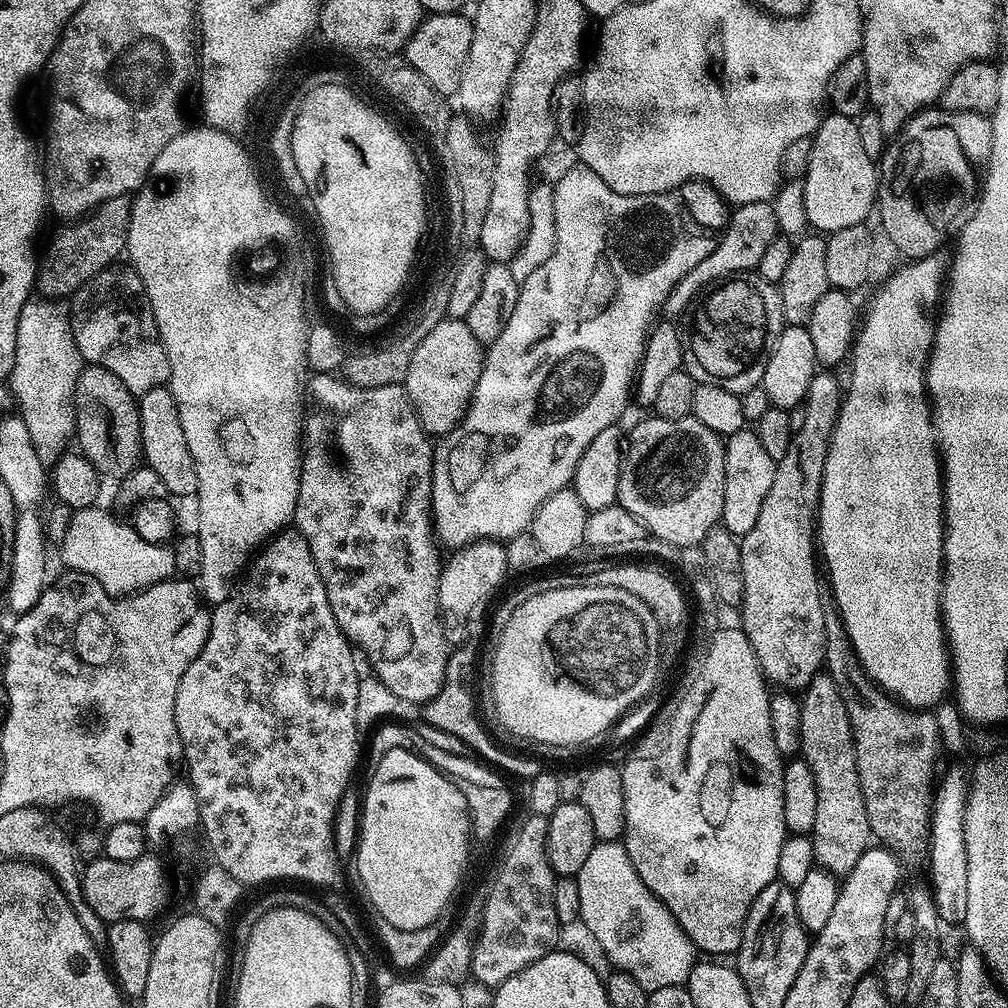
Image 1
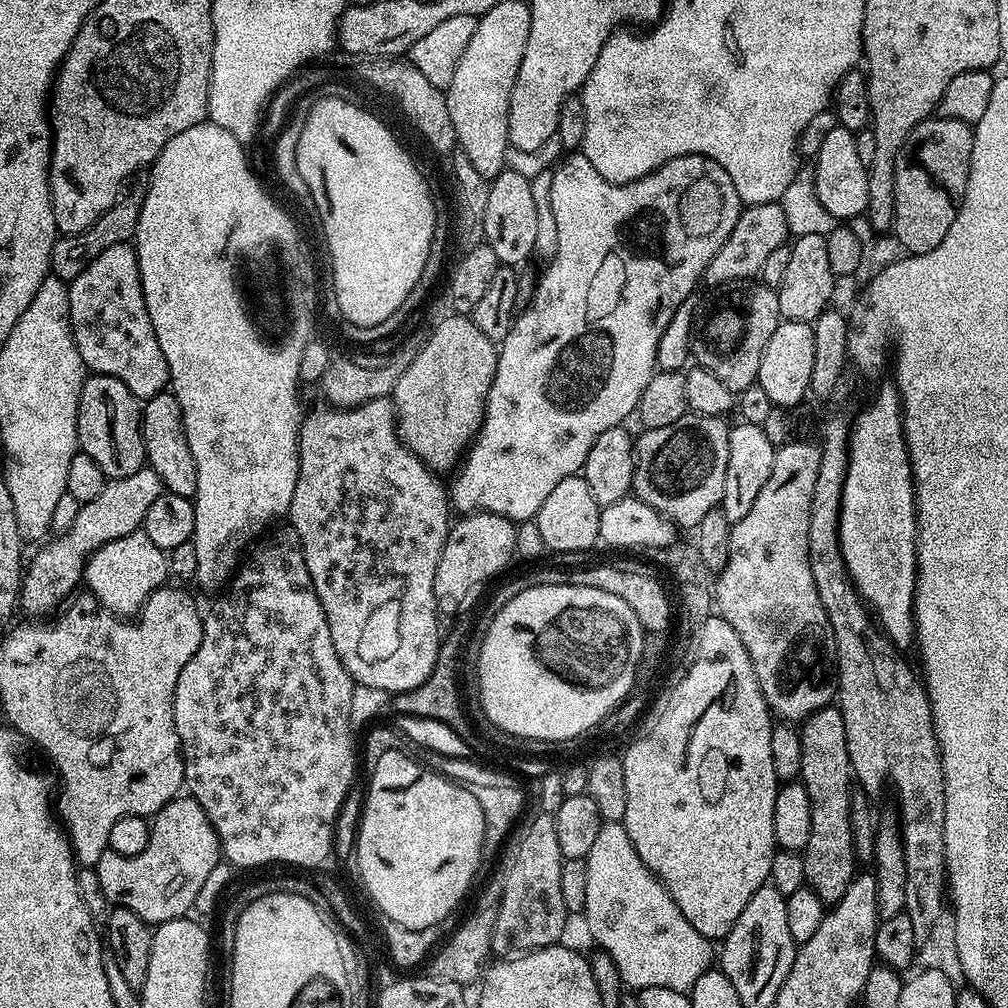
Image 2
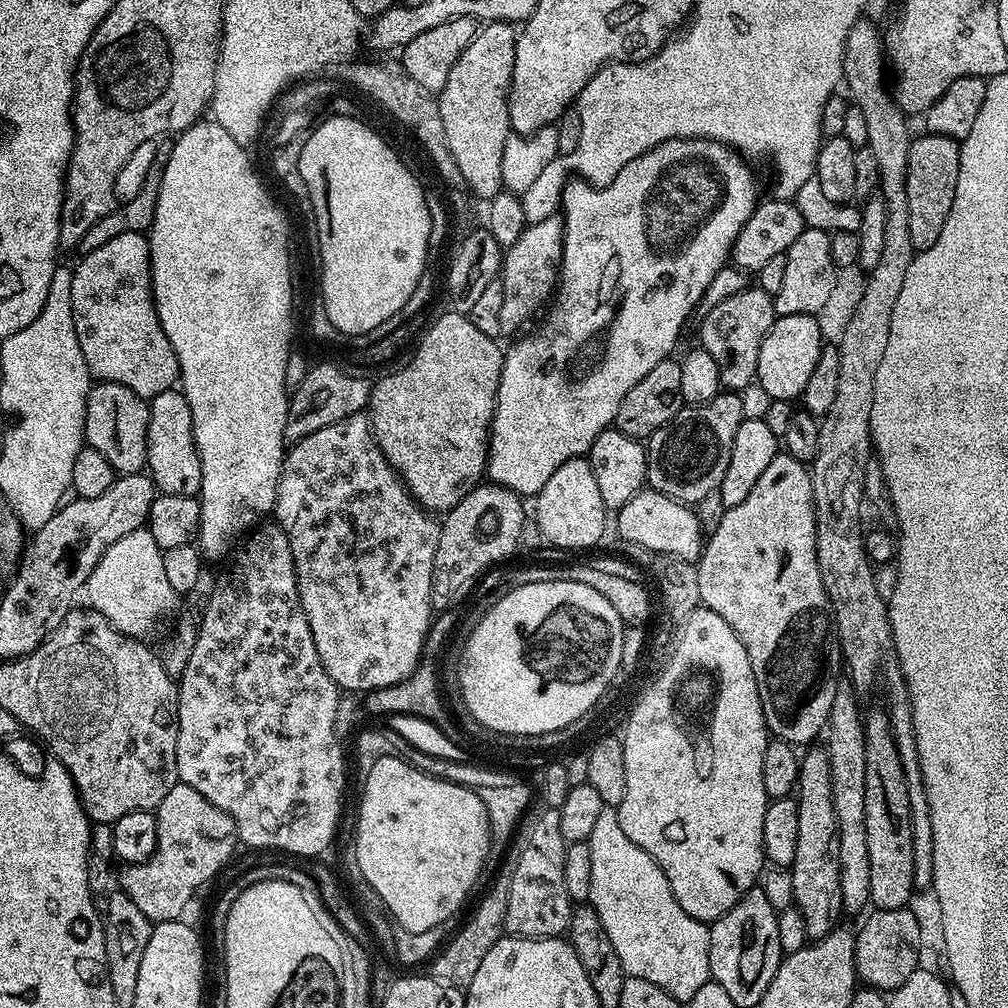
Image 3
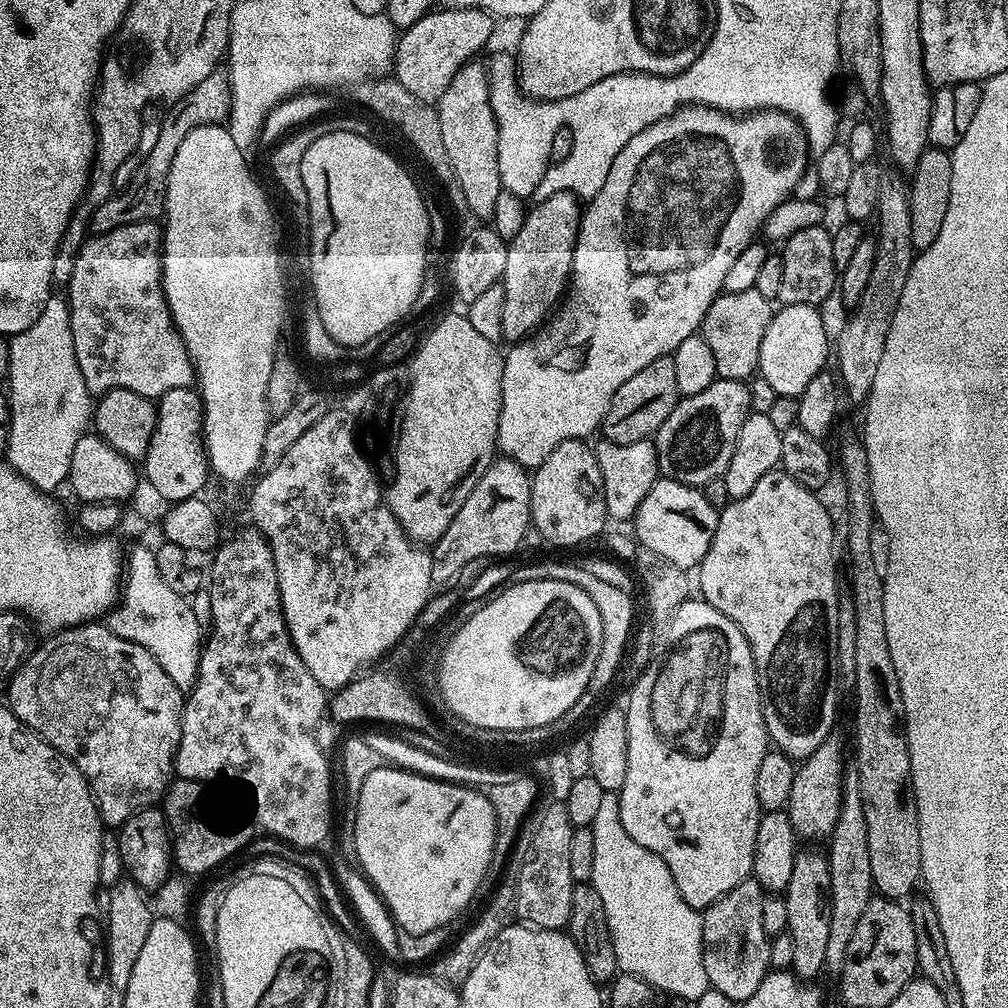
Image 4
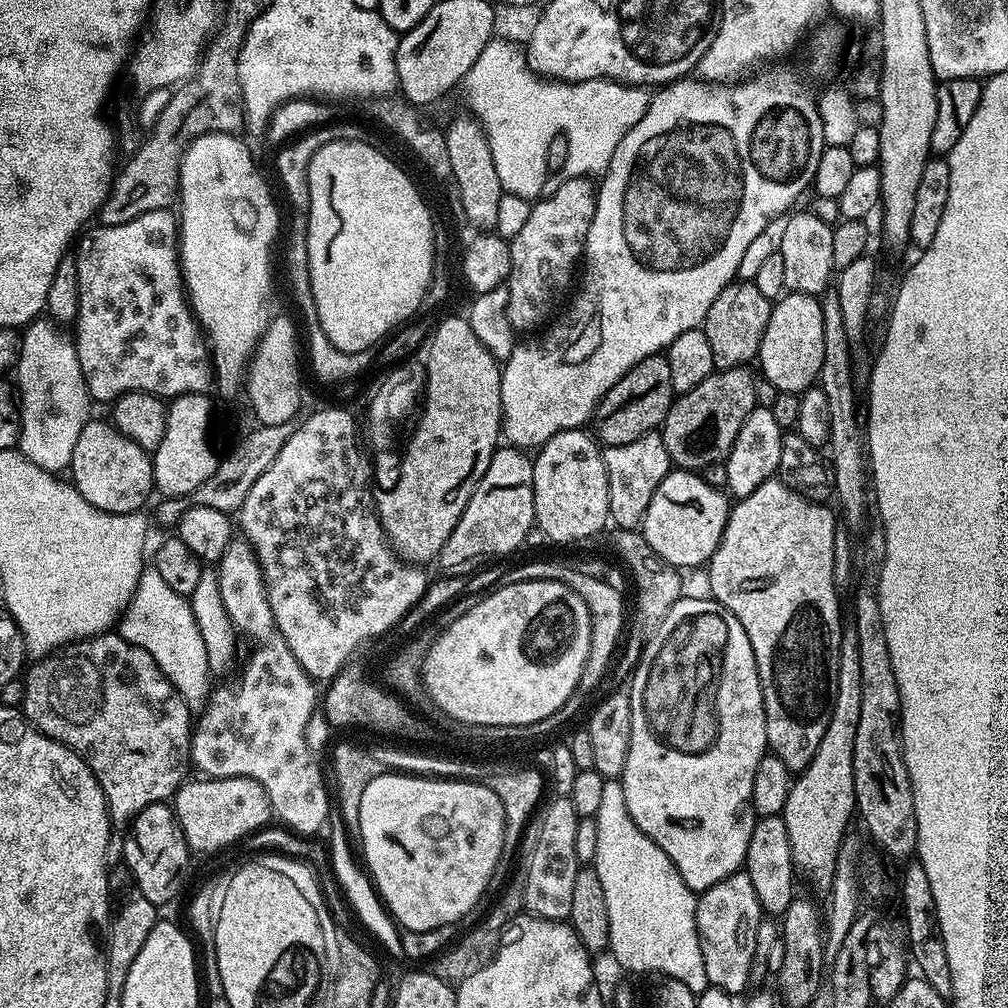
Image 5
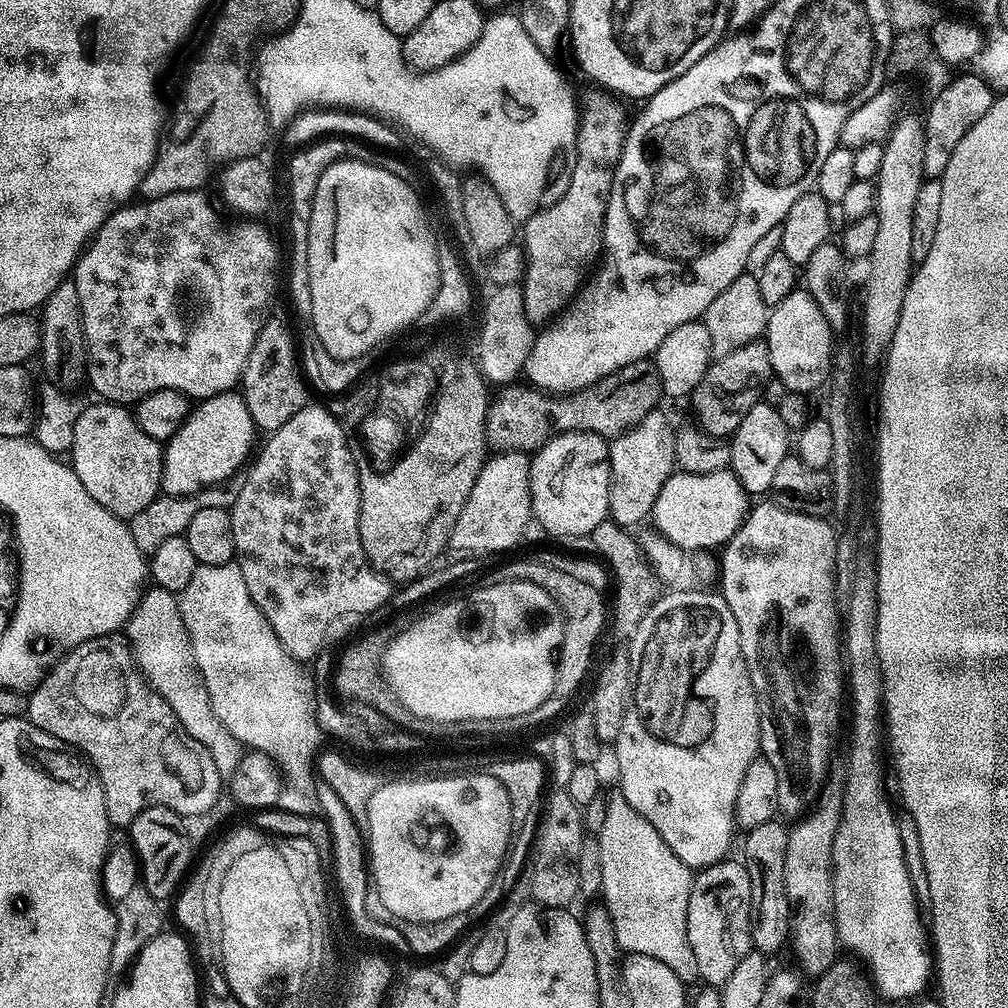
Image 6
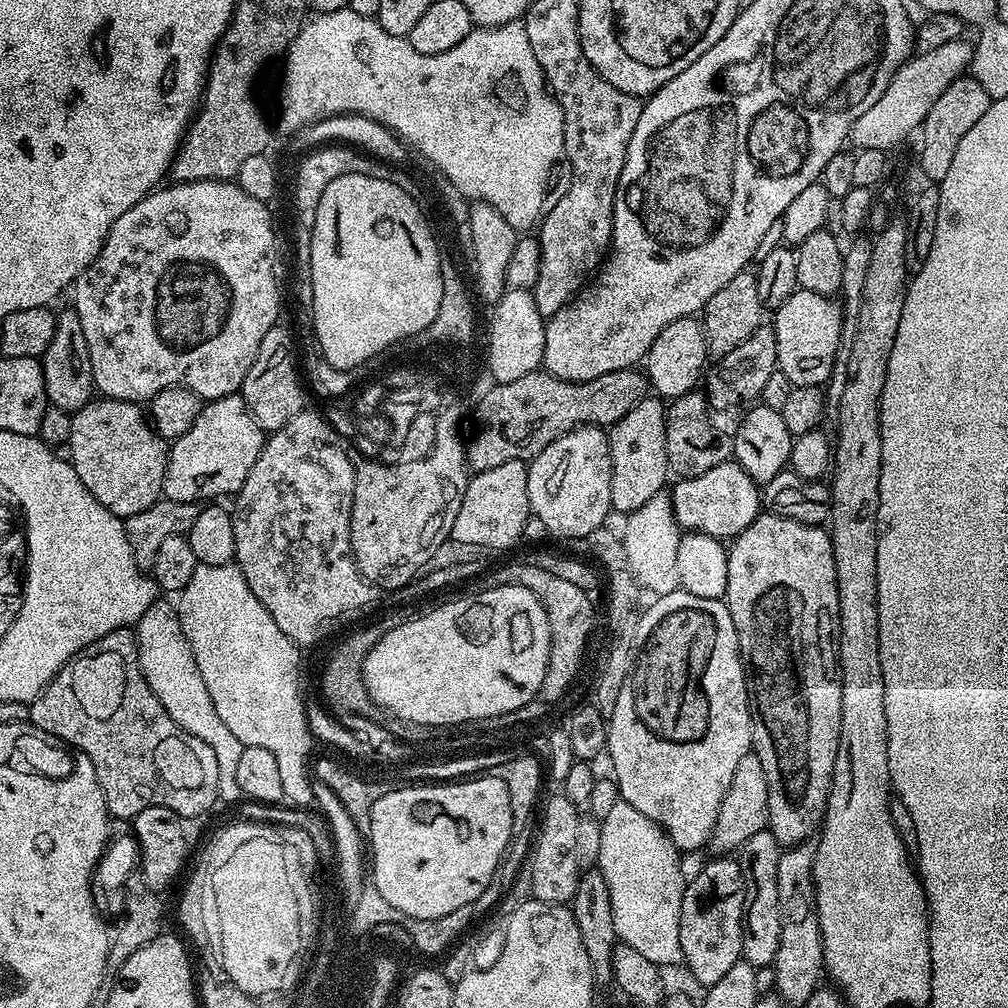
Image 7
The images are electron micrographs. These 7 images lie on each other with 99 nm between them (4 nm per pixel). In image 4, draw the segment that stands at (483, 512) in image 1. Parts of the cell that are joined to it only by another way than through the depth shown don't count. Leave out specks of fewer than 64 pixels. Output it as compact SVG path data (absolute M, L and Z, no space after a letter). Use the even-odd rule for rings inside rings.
M685 106L679 108L672 116L662 118L658 122L654 122L654 126L646 126L646 130L642 130L638 134L634 134L634 138L630 142L626 142L626 146L622 148L618 154L618 158L614 158L614 162L610 166L610 170L606 174L606 182L602 182L602 190L598 190L596 196L591 197L587 201L586 207L583 209L580 217L580 233L576 239L576 249L574 250L574 258L572 259L572 274L570 277L570 287L567 289L566 295L563 297L562 303L559 305L558 311L541 327L539 330L531 333L527 338L513 343L509 352L504 356L504 373L502 374L502 406L500 407L500 421L498 422L498 434L496 435L496 447L507 459L513 460L521 464L523 468L535 470L538 466L542 466L542 462L546 458L550 458L550 450L554 450L554 446L558 446L567 440L584 440L592 431L599 429L604 422L604 415L610 406L613 394L618 390L618 386L622 386L622 382L630 382L630 378L634 378L634 374L638 374L638 370L642 370L646 366L650 366L650 362L654 362L663 356L671 356L672 351L679 346L680 343L686 342L686 338L697 335L701 331L704 323L704 315L706 310L710 310L710 306L715 302L716 297L724 291L724 283L726 282L726 270L730 270L730 266L734 263L734 258L738 258L738 254L742 254L742 250L746 250L748 244L753 243L755 232L759 233L764 227L764 220L774 210L774 206L778 206L784 200L789 199L793 195L792 192L796 188L796 183L804 176L804 167L810 164L810 153L808 150L808 141L805 137L804 130L801 128L797 120L786 112L777 112L775 110L761 110L758 112L750 112L741 115L737 118L735 115L727 112L720 112L717 108L705 108L703 106Z

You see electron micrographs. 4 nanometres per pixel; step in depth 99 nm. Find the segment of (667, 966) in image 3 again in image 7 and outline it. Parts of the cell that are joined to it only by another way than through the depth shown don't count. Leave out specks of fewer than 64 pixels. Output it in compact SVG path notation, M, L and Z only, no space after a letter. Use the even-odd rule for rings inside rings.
M620 799L618 806L613 806L611 813L601 826L601 854L598 871L606 878L606 886L610 890L610 910L614 914L614 930L619 943L630 946L642 954L642 958L650 958L658 966L664 964L684 964L682 942L680 941L680 911L686 887L686 875L680 865L682 859L672 839L662 831L656 823L636 810L625 800Z

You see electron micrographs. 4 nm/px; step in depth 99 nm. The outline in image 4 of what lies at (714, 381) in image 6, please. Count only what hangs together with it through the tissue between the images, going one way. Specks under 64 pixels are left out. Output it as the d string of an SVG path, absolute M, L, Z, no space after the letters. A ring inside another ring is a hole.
M718 378L701 393L680 399L654 437L659 475L665 480L699 489L719 481L726 466L730 466L738 430L742 430L742 422L746 422L751 411L751 390L742 380Z

